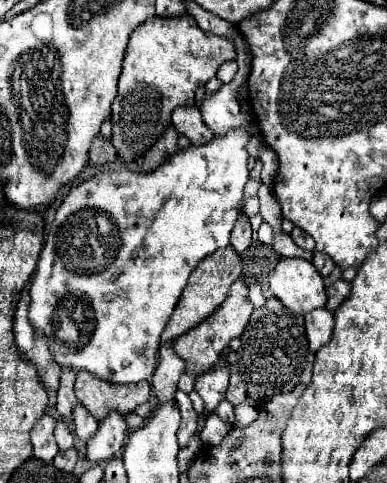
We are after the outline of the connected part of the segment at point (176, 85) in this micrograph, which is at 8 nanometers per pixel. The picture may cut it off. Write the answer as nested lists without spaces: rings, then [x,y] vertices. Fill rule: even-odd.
[[[181,16],[181,18],[149,18],[145,24],[141,24],[129,38],[127,54],[123,60],[123,72],[119,76],[119,90],[113,100],[113,136],[111,144],[117,150],[117,156],[123,162],[135,162],[139,160],[155,142],[161,138],[165,128],[171,124],[171,114],[177,106],[195,106],[195,90],[201,84],[207,84],[211,78],[215,78],[219,66],[223,62],[235,60],[235,46],[231,40],[207,34],[203,32],[193,18]]]

